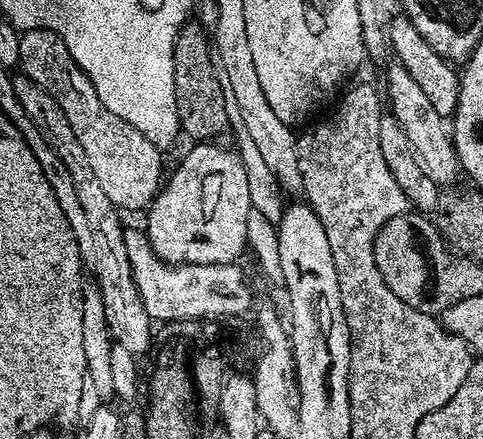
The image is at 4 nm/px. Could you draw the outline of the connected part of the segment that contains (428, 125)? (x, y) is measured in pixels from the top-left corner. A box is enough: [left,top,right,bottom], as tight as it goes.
[389,66,463,185]

